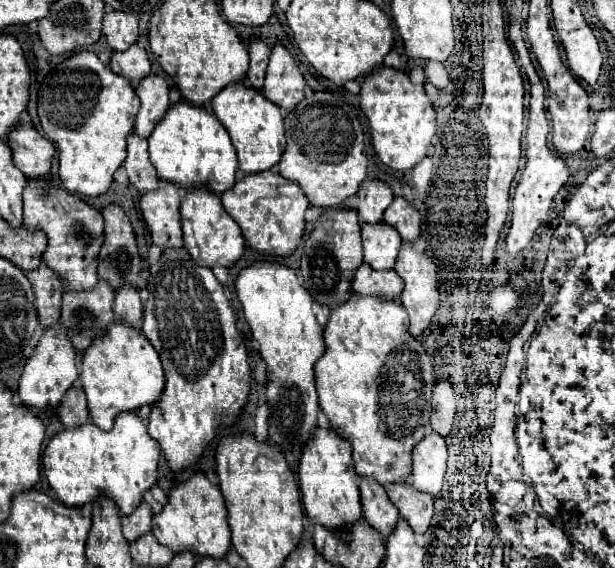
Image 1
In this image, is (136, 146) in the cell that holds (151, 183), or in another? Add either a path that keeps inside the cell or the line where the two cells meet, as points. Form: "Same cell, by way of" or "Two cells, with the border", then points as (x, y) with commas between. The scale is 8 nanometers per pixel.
Same cell, by way of (140, 151)

